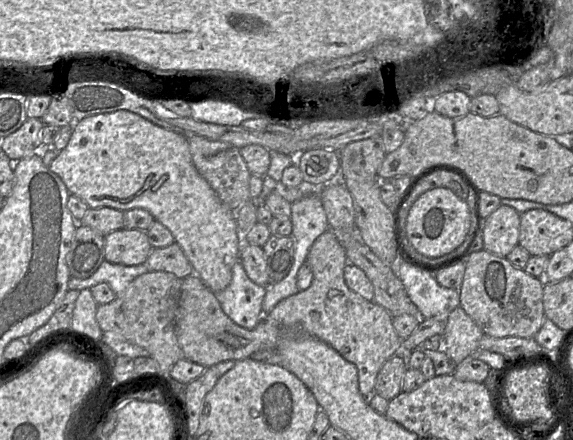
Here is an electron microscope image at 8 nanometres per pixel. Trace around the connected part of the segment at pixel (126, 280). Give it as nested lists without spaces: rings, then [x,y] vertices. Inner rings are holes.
[[[104,260],[91,277],[87,279],[76,279],[71,277],[68,281],[68,289],[81,291],[84,289],[91,289],[100,283],[107,283],[118,296],[125,292],[134,279],[147,272],[149,272],[149,270],[143,264],[125,266]]]

